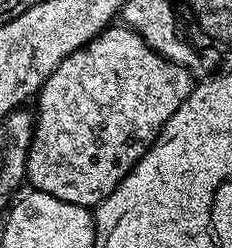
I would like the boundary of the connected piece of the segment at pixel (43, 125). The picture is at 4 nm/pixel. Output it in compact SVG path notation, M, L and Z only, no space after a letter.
M126 25L108 26L107 30L99 32L95 38L90 39L84 47L77 49L73 53L69 53L61 61L61 65L57 65L57 69L53 69L53 73L43 82L39 88L37 102L39 102L39 111L34 112L35 116L35 132L31 138L31 148L27 154L27 177L26 182L30 184L34 190L41 193L49 193L57 201L65 201L72 203L78 207L86 207L94 209L100 203L105 201L105 197L109 197L109 193L113 193L113 189L117 189L117 185L121 185L121 181L128 175L137 165L137 161L141 161L143 154L148 151L155 143L156 137L161 133L161 129L169 121L169 117L173 117L173 113L177 113L177 109L189 97L193 86L193 76L191 72L186 71L181 65L177 65L173 61L169 61L164 55L158 55L142 37L130 27Z

